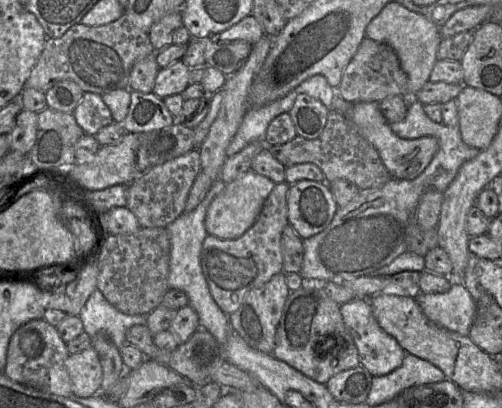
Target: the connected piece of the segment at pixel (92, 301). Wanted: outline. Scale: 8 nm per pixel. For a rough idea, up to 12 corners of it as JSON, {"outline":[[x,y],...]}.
{"outline":[[97,288],[78,316],[91,337],[105,332],[119,350],[126,331],[146,325],[147,315],[128,315]]}

